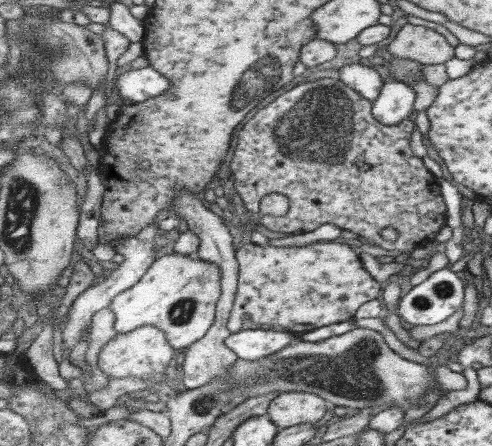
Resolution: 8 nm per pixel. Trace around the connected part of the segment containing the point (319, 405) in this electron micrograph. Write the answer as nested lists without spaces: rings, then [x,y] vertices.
[[[285,392],[277,394],[269,408],[269,416],[282,429],[309,422],[320,422],[331,403],[312,392]]]

